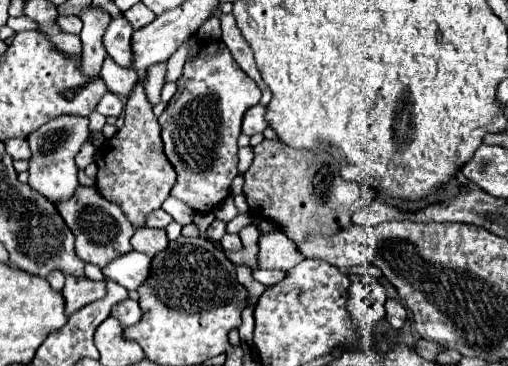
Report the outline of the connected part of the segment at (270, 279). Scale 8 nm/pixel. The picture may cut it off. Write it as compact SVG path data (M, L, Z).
M257 269L255 273L253 273L253 279L255 281L259 281L259 283L263 283L263 285L275 285L277 281L281 281L285 277L285 271L265 271L265 269Z

